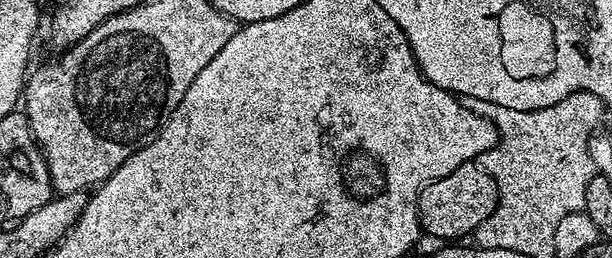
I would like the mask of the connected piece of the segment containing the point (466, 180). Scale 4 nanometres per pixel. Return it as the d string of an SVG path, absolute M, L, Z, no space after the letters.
M478 162L458 166L448 176L431 180L420 192L418 210L420 226L425 233L437 236L440 242L460 242L463 236L471 237L498 206L500 191L491 176Z

